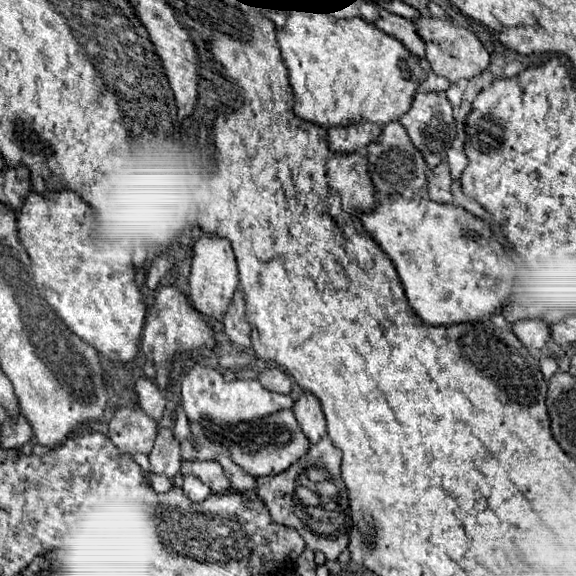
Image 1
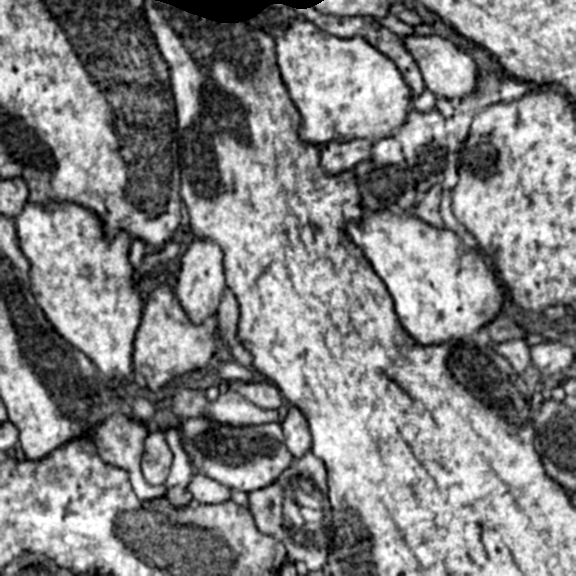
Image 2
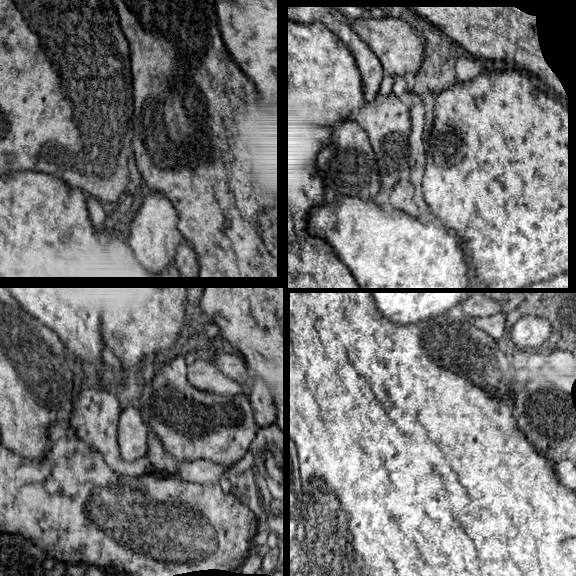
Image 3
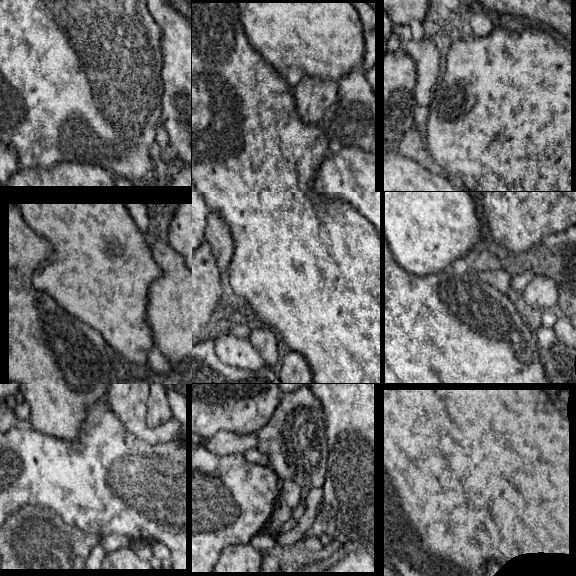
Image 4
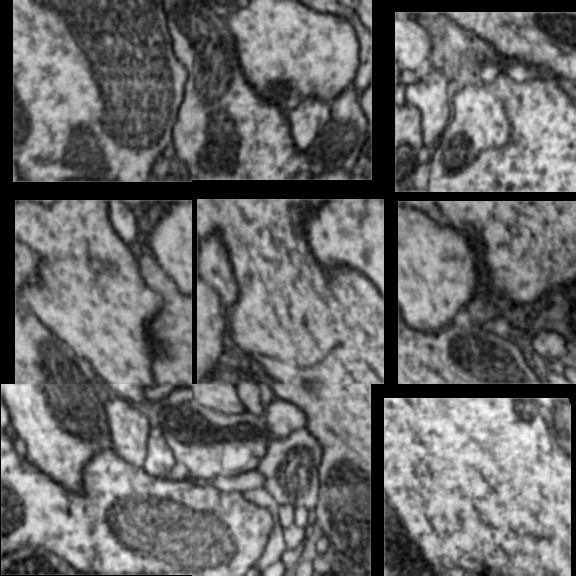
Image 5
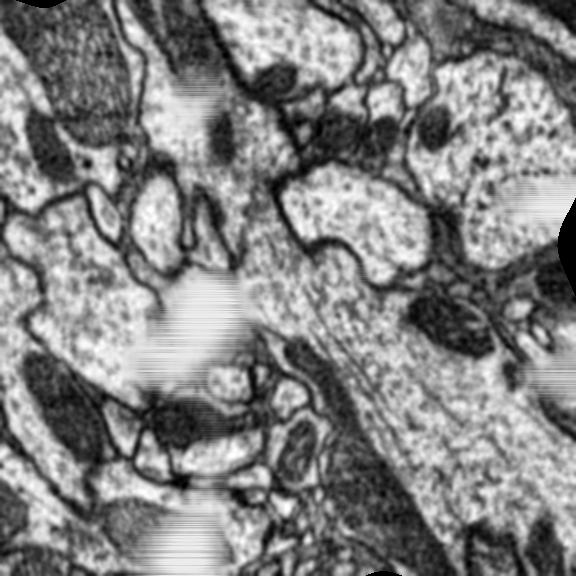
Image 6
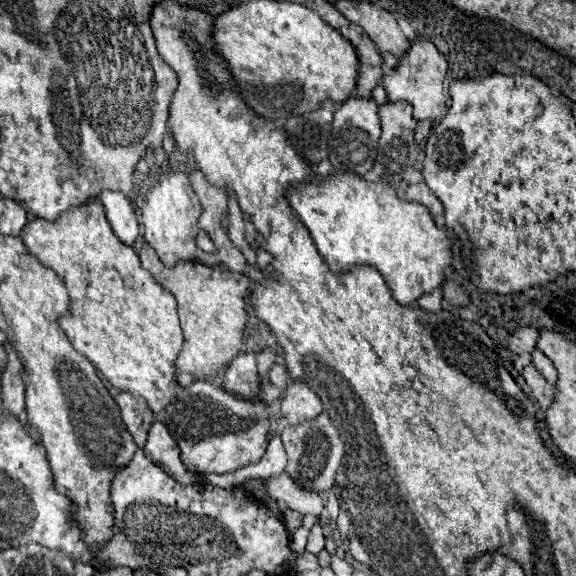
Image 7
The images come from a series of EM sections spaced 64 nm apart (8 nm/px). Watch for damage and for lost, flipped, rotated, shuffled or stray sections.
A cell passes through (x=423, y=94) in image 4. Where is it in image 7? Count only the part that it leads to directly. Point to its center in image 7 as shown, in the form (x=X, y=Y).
(x=419, y=79)

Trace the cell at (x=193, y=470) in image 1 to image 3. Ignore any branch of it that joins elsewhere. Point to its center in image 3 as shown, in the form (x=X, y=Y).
(x=202, y=472)

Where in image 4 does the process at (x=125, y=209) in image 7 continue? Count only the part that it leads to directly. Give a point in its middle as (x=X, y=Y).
(x=139, y=213)

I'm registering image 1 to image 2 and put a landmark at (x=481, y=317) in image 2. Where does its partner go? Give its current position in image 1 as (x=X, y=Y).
(x=489, y=295)

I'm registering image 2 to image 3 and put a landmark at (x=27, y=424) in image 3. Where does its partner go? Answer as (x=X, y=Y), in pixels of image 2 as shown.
(x=55, y=444)

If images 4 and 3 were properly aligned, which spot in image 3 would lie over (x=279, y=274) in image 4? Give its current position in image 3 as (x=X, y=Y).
(x=254, y=302)

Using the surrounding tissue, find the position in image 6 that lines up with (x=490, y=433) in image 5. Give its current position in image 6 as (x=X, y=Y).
(x=482, y=395)

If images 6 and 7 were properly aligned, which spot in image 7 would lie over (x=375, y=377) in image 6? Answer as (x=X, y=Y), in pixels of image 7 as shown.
(x=392, y=398)

